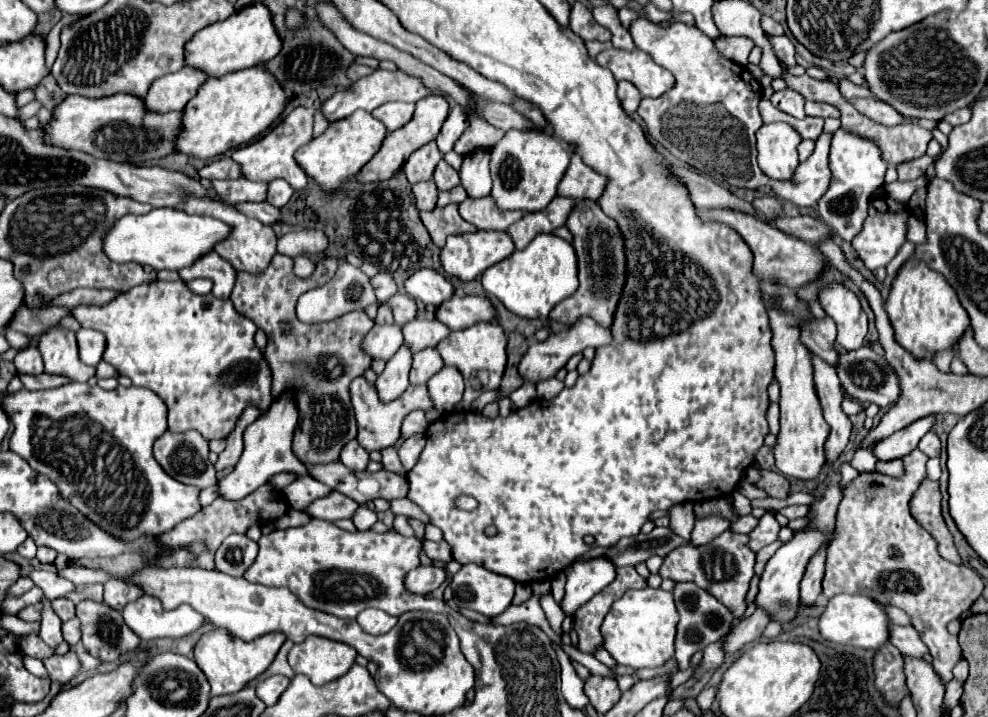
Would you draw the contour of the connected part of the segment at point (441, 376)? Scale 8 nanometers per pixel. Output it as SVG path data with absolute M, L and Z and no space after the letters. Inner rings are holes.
M452 366L442 368L438 374L434 374L428 380L428 392L440 414L452 412L464 392L464 380L460 376L460 370L452 368Z

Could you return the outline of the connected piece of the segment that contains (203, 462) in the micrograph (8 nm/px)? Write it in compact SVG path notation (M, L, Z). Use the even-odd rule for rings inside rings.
M166 430L154 442L154 458L174 480L180 480L184 484L192 484L198 488L208 488L216 484L216 470L208 460L208 440L198 430L186 430L186 432Z

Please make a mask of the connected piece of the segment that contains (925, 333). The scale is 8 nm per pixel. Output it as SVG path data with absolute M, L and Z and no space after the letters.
M910 258L898 270L890 296L886 300L886 312L896 332L896 340L916 358L930 358L934 352L952 350L956 338L970 326L968 314L964 312L954 288L946 282L940 272L934 272L922 260Z

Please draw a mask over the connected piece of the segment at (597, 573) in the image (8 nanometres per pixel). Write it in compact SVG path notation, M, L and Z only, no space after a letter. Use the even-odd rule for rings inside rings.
M598 556L592 560L578 560L566 570L566 596L562 602L562 610L566 614L574 614L576 608L588 602L594 594L606 588L616 578L616 566L610 558Z

